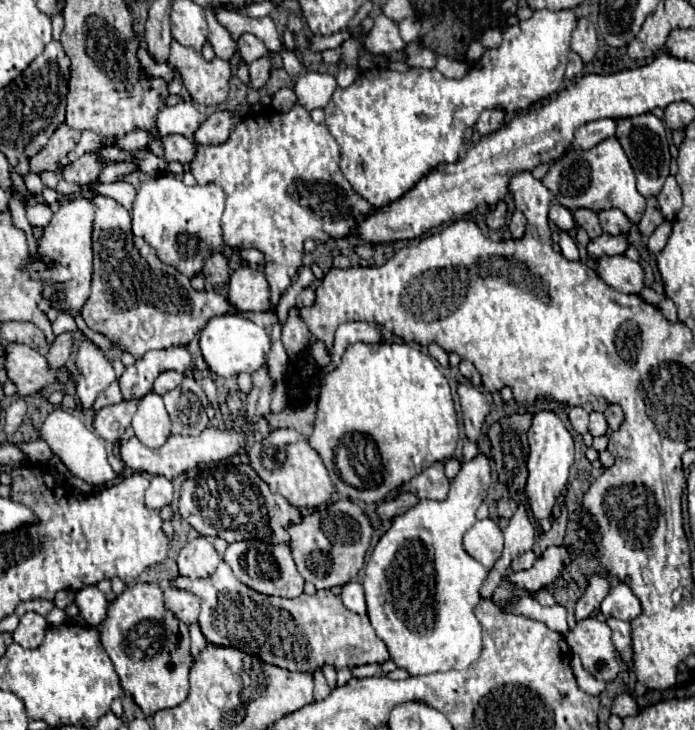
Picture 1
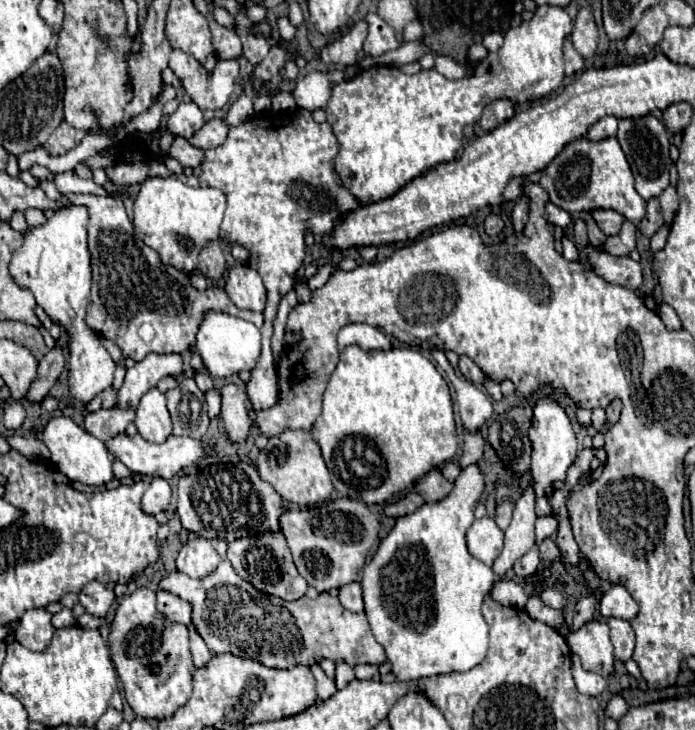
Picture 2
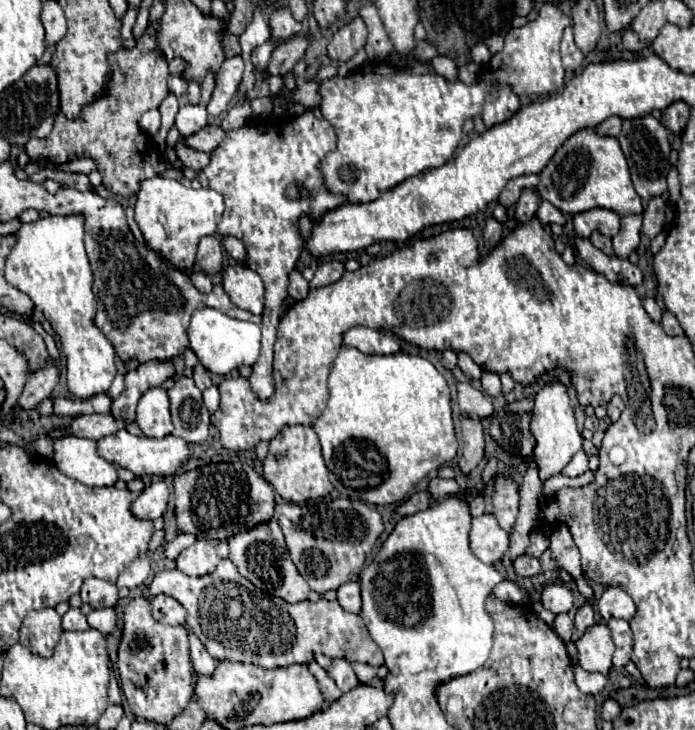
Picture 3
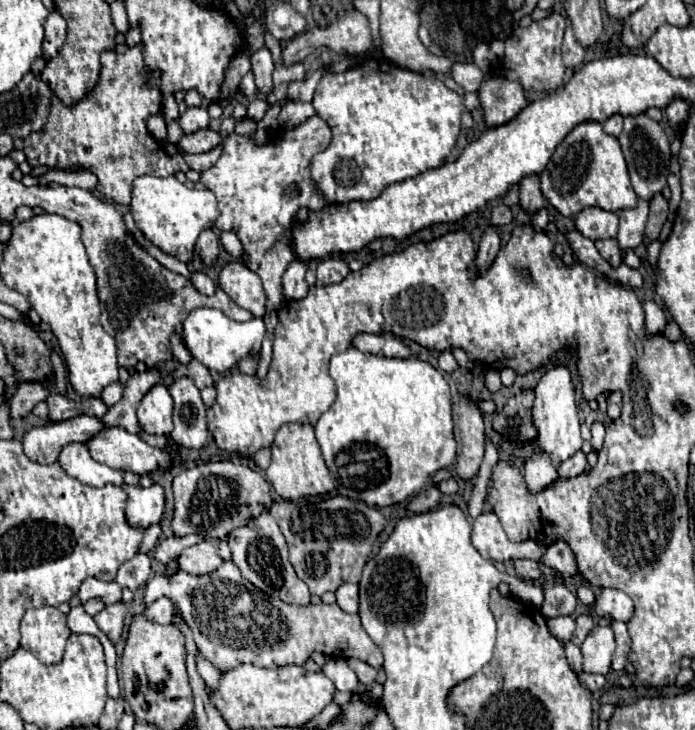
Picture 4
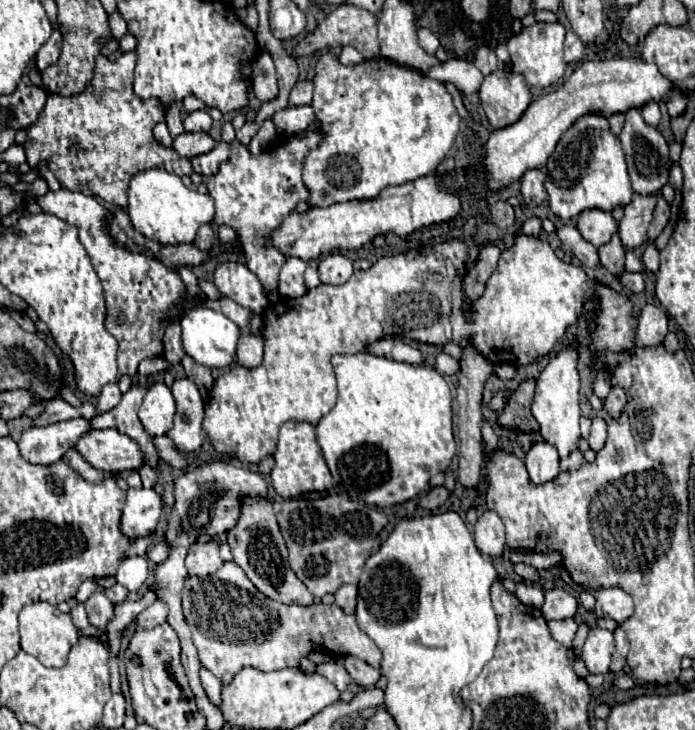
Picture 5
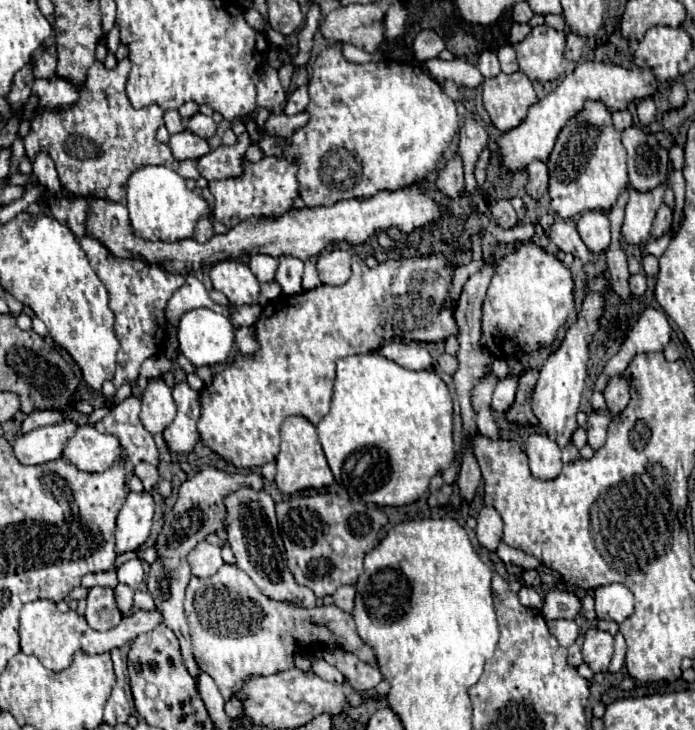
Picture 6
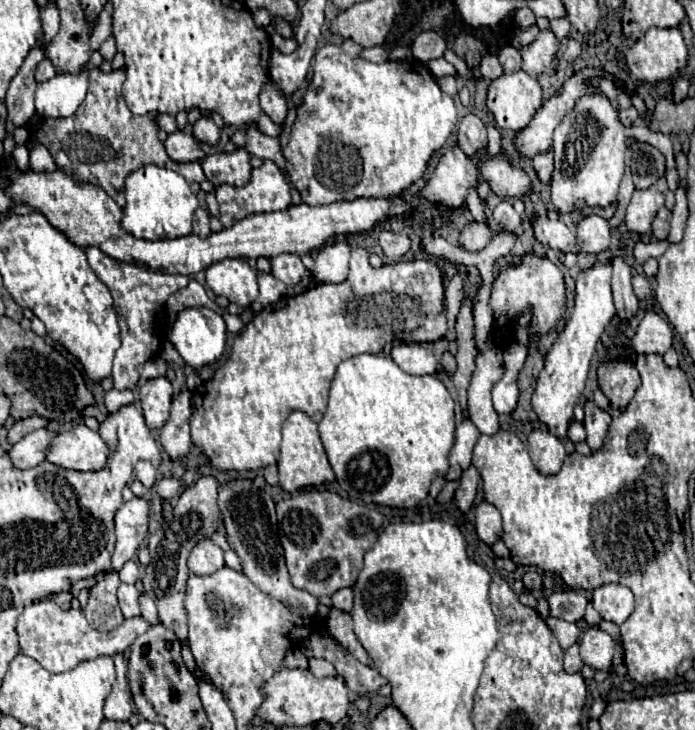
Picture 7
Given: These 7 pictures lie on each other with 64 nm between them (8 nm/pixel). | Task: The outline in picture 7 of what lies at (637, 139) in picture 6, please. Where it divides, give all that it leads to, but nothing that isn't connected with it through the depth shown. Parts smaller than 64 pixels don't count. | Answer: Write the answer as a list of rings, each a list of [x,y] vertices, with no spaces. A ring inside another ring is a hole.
[[[636,142],[632,146],[632,180],[638,190],[650,188],[658,178],[664,176],[664,156],[660,150],[652,148],[650,144]]]

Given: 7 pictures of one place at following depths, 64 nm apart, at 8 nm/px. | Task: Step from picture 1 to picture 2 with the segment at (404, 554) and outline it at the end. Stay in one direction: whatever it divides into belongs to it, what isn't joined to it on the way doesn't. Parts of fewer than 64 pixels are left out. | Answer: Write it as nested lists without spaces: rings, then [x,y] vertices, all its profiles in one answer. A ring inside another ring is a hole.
[[[470,464],[466,468],[462,468],[460,476],[456,478],[454,482],[454,488],[452,492],[440,500],[440,502],[426,502],[422,504],[416,512],[412,514],[406,514],[406,516],[400,516],[394,524],[394,528],[390,530],[390,534],[380,542],[374,558],[364,566],[362,570],[362,590],[364,590],[364,604],[366,604],[366,616],[368,616],[368,622],[370,622],[370,628],[376,636],[376,640],[384,646],[386,650],[386,656],[388,656],[388,662],[392,664],[392,672],[398,676],[398,680],[418,680],[418,678],[424,678],[424,676],[434,676],[434,674],[448,674],[448,672],[468,672],[470,668],[474,668],[476,664],[480,664],[486,656],[486,650],[488,650],[488,624],[480,612],[480,606],[482,606],[482,600],[486,594],[490,594],[492,586],[494,586],[494,572],[478,562],[466,548],[466,530],[472,526],[474,522],[474,510],[480,502],[480,496],[484,492],[484,474],[480,470],[478,464]]]

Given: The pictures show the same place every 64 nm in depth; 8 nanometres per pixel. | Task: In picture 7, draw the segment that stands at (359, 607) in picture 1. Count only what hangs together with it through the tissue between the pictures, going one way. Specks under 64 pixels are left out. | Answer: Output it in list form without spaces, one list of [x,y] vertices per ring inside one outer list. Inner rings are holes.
[[[340,588],[338,592],[332,594],[332,606],[342,610],[342,612],[350,612],[352,610],[352,598],[354,598],[352,588]]]

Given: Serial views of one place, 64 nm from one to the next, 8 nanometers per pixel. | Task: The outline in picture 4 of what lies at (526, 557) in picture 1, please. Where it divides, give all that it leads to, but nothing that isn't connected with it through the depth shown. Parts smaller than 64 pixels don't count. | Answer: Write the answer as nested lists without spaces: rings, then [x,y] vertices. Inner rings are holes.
[[[514,560],[516,566],[516,574],[522,580],[536,580],[540,576],[540,566],[534,560]]]

